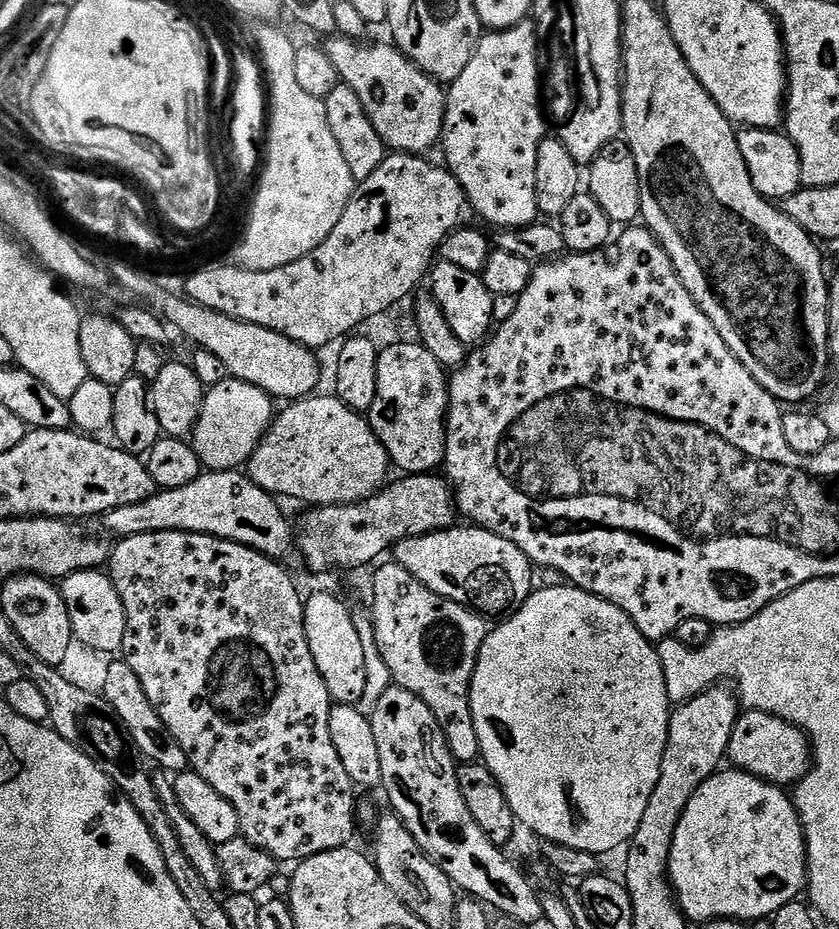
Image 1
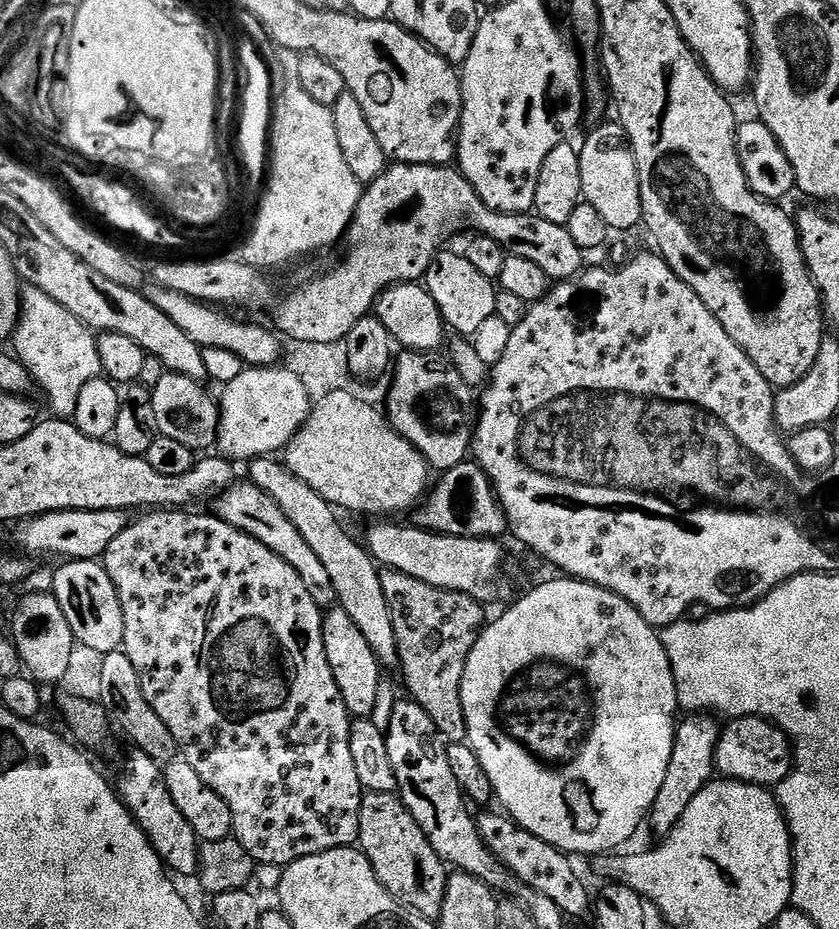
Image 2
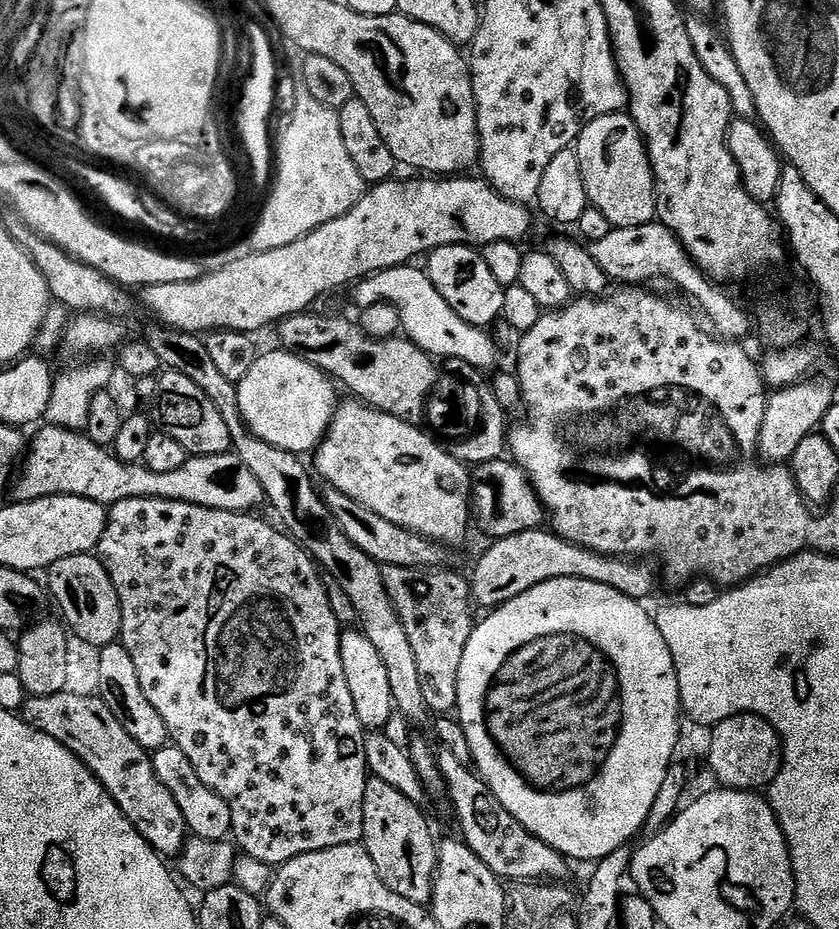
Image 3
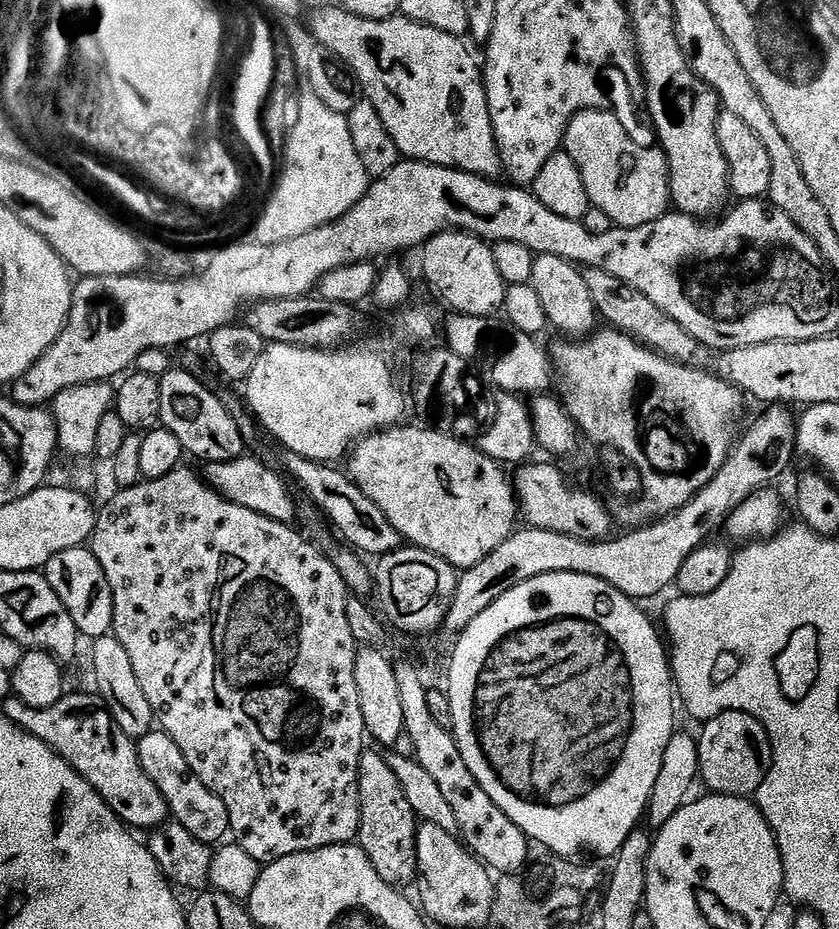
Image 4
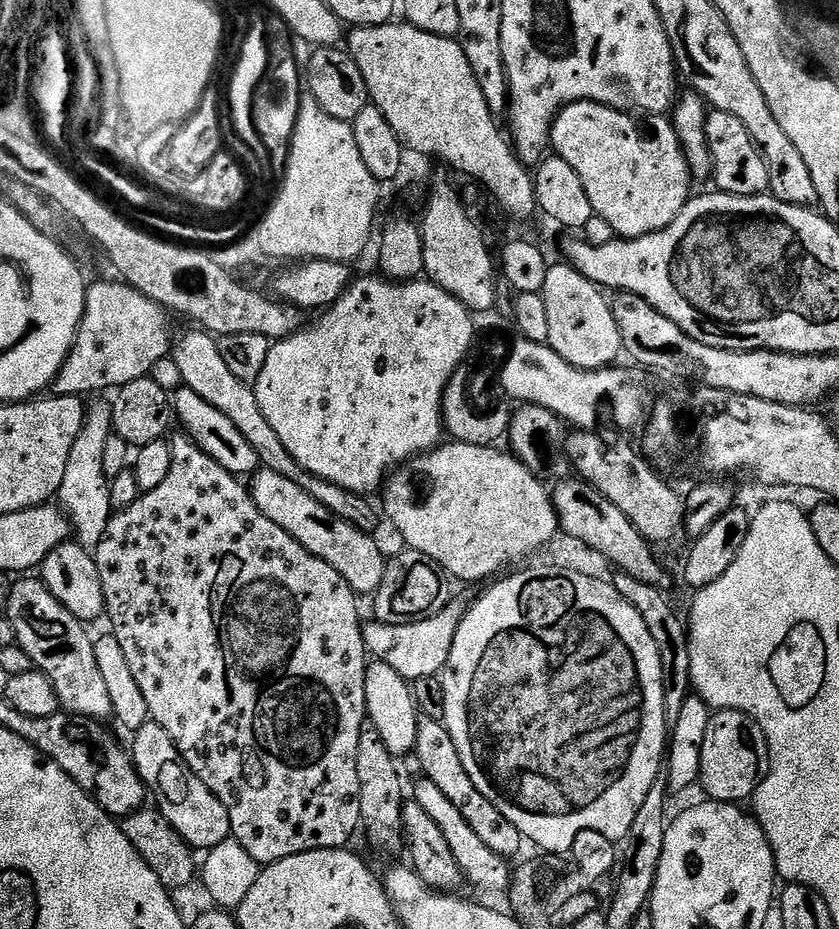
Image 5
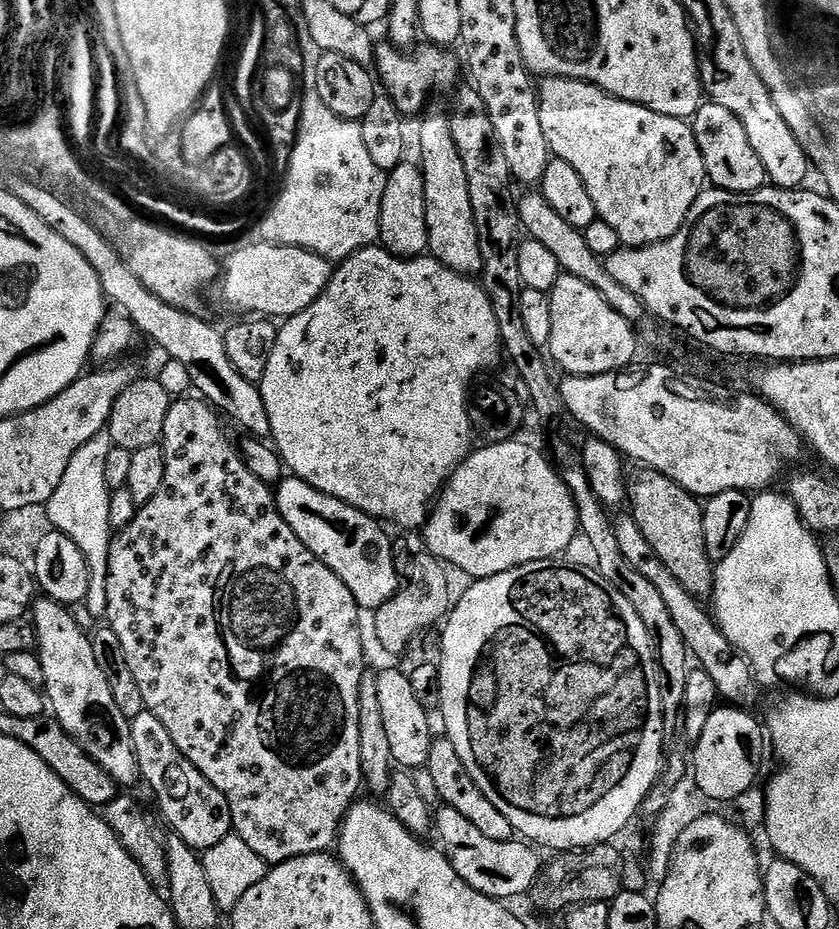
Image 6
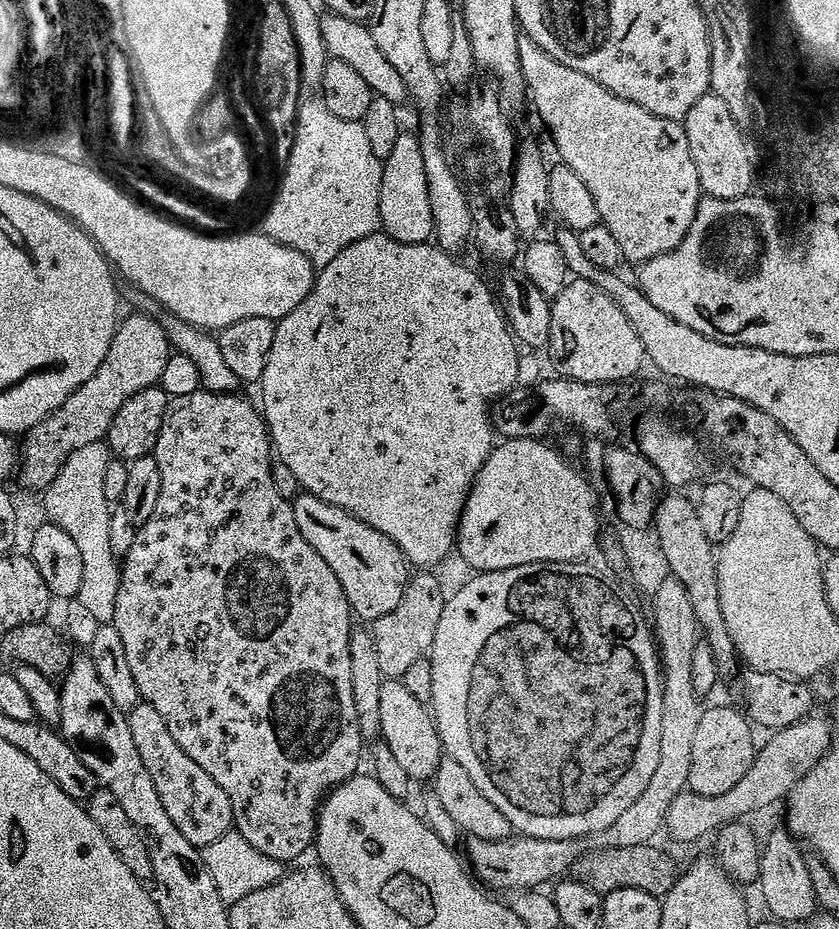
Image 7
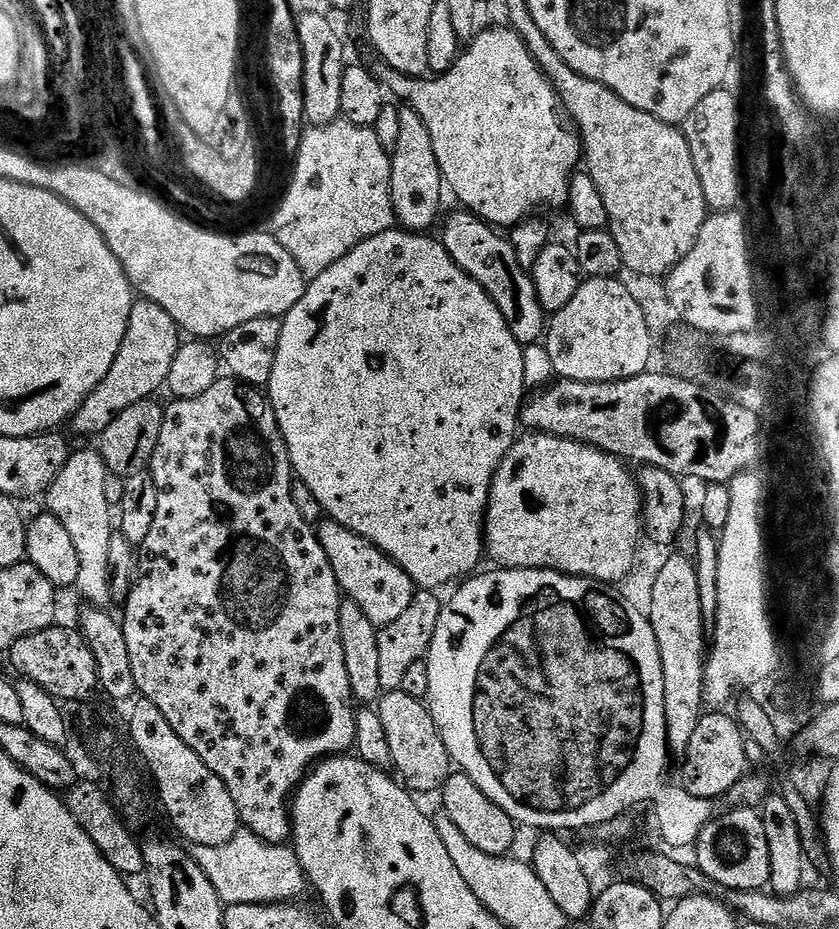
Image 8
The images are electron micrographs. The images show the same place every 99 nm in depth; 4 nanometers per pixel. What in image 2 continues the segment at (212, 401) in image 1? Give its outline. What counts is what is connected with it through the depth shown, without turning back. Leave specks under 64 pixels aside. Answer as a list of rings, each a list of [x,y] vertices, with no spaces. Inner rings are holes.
[[[269,366],[267,368],[245,367],[234,382],[223,385],[219,393],[220,434],[218,448],[227,459],[233,462],[251,462],[257,458],[268,458],[273,454],[283,453],[288,443],[298,434],[298,430],[308,421],[314,407],[314,399],[306,392],[306,386],[298,374],[287,366]]]

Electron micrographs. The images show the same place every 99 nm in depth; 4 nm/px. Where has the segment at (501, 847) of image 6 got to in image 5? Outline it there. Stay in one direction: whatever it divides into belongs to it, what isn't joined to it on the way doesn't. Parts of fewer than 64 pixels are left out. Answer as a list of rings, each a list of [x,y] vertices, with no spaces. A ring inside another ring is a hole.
[[[420,778],[416,780],[412,789],[411,799],[416,800],[418,806],[422,806],[422,810],[426,810],[426,814],[430,814],[431,820],[438,822],[438,827],[442,829],[446,843],[450,846],[451,853],[454,854],[454,862],[458,862],[465,881],[469,885],[472,883],[474,887],[481,888],[484,892],[507,893],[513,875],[513,869],[510,866],[508,868],[509,861],[503,856],[494,854],[494,850],[490,850],[490,846],[483,844],[482,838],[478,838],[478,834],[474,834],[474,830],[470,830],[466,818],[462,818],[462,813],[450,803],[450,798],[446,798],[446,794],[442,794],[439,786],[434,786],[434,782]]]

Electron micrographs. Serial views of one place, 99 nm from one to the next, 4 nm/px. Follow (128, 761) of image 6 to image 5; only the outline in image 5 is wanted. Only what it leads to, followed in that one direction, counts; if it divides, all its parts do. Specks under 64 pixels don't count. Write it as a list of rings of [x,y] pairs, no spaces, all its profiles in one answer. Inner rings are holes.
[[[20,578],[11,585],[8,590],[8,606],[6,615],[10,626],[14,626],[16,643],[26,654],[30,654],[33,669],[45,672],[54,686],[54,690],[60,699],[60,707],[63,711],[73,716],[85,716],[91,720],[107,721],[112,716],[110,706],[110,694],[106,691],[106,681],[102,673],[98,671],[98,662],[94,659],[94,640],[86,629],[85,621],[78,619],[58,598],[54,598],[52,591],[45,586],[43,579],[28,580],[32,578]]]

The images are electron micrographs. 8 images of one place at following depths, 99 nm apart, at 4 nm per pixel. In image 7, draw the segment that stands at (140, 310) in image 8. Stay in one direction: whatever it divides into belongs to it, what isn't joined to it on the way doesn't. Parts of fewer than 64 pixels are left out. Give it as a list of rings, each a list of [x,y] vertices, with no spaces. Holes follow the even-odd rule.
[[[132,314],[119,321],[116,337],[112,339],[110,354],[106,362],[79,388],[58,410],[54,410],[38,426],[34,426],[22,440],[22,451],[18,456],[18,477],[37,494],[43,493],[58,478],[62,466],[70,462],[70,454],[83,450],[85,446],[107,441],[114,418],[134,394],[147,388],[155,388],[166,370],[166,362],[174,355],[172,343],[168,341],[168,331],[163,323],[152,314]]]

